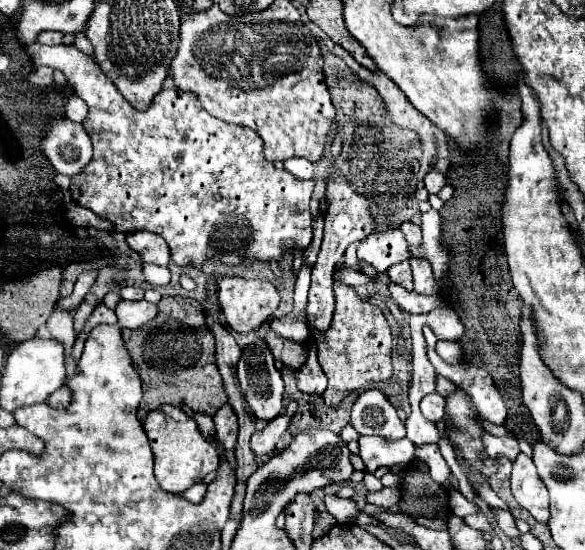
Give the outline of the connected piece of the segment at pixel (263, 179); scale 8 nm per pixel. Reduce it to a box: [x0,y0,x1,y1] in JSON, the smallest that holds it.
[27,44,313,266]

